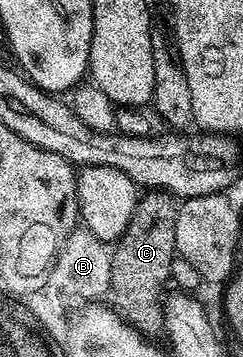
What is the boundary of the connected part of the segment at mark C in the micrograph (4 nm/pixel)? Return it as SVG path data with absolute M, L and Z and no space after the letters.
M152 189L141 194L136 208L125 227L115 240L112 252L112 287L117 309L129 323L142 333L164 331L162 294L164 282L171 280L170 265L176 254L174 225L176 224L177 200L163 189Z

